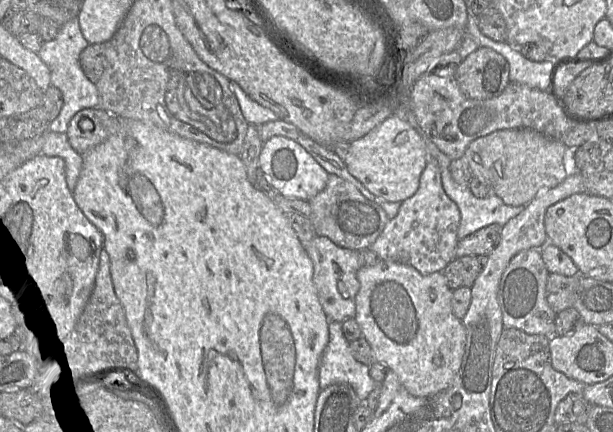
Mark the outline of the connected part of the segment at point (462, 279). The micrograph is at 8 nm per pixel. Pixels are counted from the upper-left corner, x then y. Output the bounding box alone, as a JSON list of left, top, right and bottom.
[443,256,487,291]

